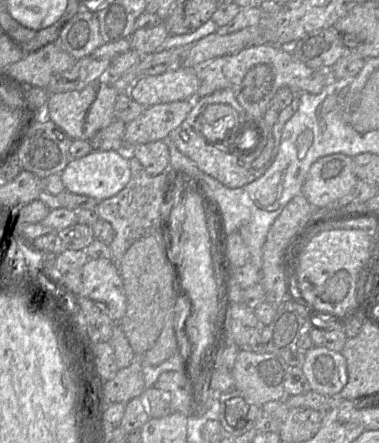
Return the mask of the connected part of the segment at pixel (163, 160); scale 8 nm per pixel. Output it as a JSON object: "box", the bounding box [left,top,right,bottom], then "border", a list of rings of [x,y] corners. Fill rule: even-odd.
{"box":[126,141,170,177],"border":[[[155,141],[127,147],[126,151],[137,158],[145,171],[152,177],[170,171],[170,155],[167,141]]]}

